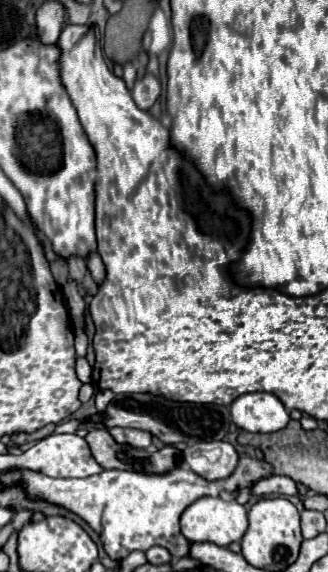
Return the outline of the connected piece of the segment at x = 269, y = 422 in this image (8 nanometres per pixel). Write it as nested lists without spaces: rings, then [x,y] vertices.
[[[246,393],[230,405],[232,421],[250,433],[274,433],[286,427],[290,415],[272,393]]]

